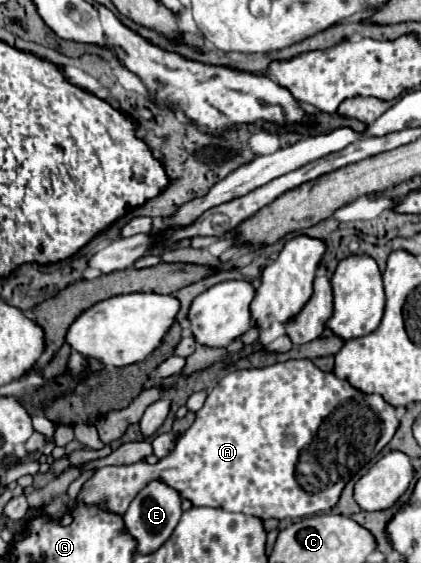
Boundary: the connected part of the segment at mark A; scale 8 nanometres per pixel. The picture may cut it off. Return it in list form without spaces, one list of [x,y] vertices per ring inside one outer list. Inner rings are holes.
[[[289,359],[285,363],[275,363],[263,369],[235,369],[225,373],[219,383],[207,393],[205,405],[195,413],[195,421],[193,425],[177,439],[175,449],[163,457],[159,463],[149,465],[147,461],[137,461],[131,465],[117,465],[117,467],[103,467],[99,471],[95,471],[81,487],[77,501],[85,503],[85,505],[101,505],[103,509],[109,509],[111,513],[125,513],[125,509],[129,507],[129,503],[133,501],[133,497],[153,479],[163,479],[167,481],[169,487],[177,489],[177,493],[181,493],[183,499],[191,501],[195,507],[219,507],[225,511],[233,511],[233,513],[249,513],[261,521],[267,519],[297,519],[297,517],[311,517],[323,511],[329,511],[331,507],[337,505],[343,487],[347,485],[347,481],[361,469],[365,467],[369,461],[373,461],[379,451],[391,441],[391,437],[395,435],[399,427],[399,419],[395,415],[395,407],[391,407],[381,395],[365,395],[357,389],[353,389],[347,381],[335,377],[333,373],[325,373],[319,367],[313,365],[311,359]]]

